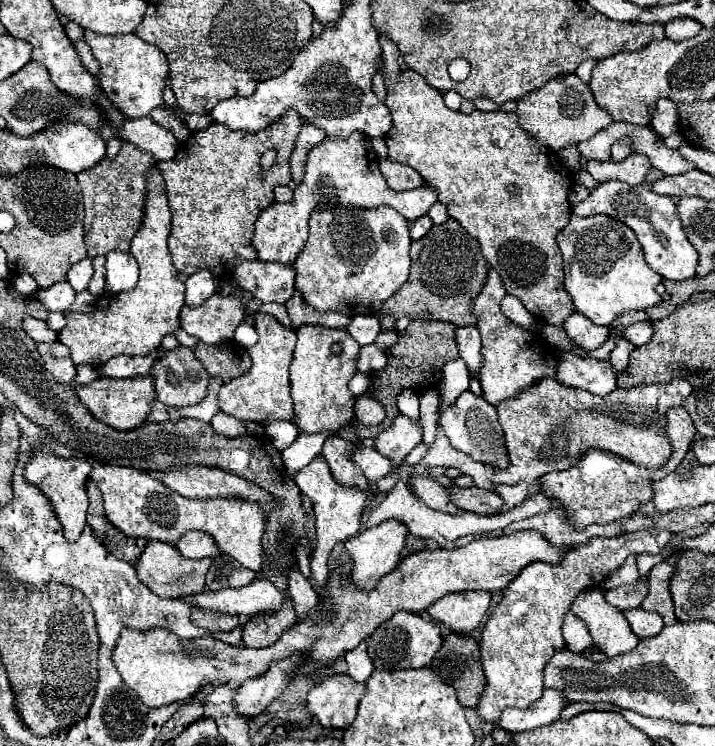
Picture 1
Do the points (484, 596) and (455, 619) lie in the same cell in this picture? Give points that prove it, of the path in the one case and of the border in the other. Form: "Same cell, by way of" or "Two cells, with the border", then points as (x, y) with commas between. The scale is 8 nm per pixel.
Same cell, by way of (465, 605)

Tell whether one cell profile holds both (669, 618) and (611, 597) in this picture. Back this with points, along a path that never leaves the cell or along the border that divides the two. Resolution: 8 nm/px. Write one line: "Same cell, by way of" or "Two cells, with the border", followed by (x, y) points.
Two cells, with the border (642, 606), (644, 599), (648, 596), (649, 593), (649, 585), (646, 579)

